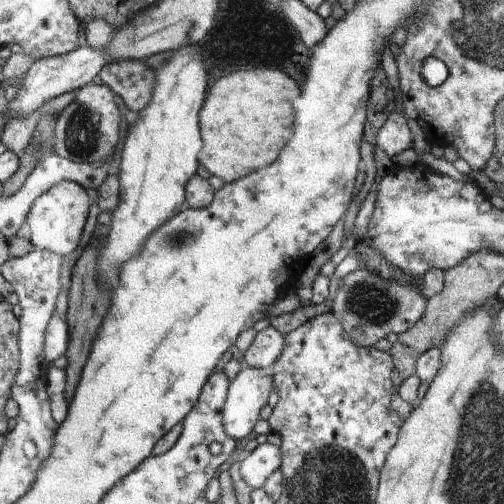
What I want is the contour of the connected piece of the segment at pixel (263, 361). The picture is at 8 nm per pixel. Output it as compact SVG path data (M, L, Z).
M271 325L258 331L251 346L244 352L244 363L250 367L272 366L284 350L284 337Z

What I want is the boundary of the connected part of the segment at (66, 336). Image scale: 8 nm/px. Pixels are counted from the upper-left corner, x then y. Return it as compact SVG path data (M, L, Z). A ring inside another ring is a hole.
M53 314L48 326L46 334L44 334L44 352L48 362L54 361L61 356L68 354L68 347L71 346L71 326L66 318L61 318L57 314Z

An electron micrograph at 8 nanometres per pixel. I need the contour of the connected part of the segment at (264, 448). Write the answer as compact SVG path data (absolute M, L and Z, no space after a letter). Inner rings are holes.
M271 442L259 444L253 452L244 453L240 458L240 476L246 484L259 489L280 464L282 456L278 446Z

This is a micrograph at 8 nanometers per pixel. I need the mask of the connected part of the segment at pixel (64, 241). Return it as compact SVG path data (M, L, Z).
M72 181L61 182L41 194L26 215L24 234L36 249L46 249L61 257L74 252L80 244L80 234L88 218L88 194L82 185Z

